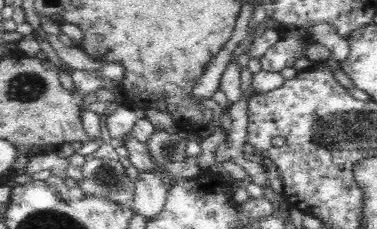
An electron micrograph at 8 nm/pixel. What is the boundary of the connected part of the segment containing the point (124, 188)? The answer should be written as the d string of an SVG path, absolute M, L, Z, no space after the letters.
M91 156L82 168L84 177L77 184L83 195L103 198L116 204L132 204L136 180L126 175L126 167L120 161Z

